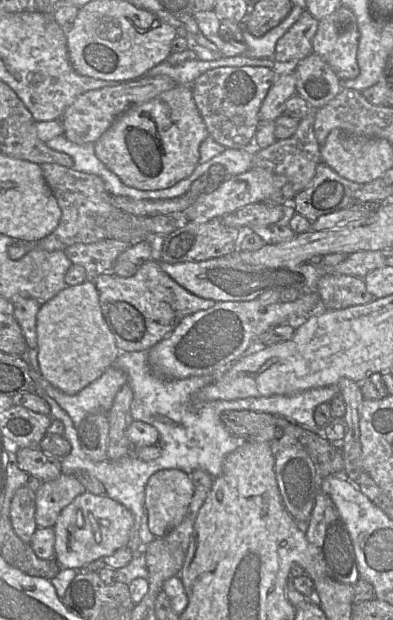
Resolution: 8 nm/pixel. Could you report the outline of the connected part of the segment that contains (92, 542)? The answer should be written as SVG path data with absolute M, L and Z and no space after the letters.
M84 492L67 505L59 514L55 525L54 558L62 568L83 569L89 563L113 554L126 547L134 517L123 504L107 495Z

